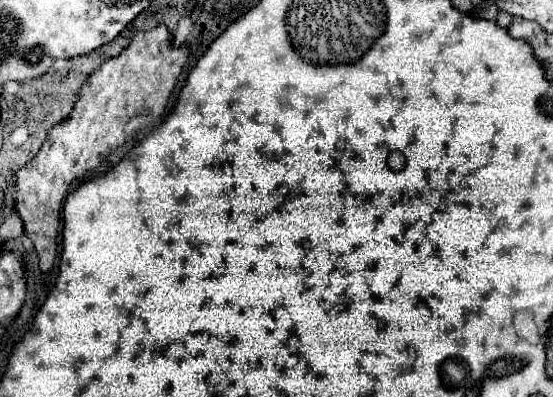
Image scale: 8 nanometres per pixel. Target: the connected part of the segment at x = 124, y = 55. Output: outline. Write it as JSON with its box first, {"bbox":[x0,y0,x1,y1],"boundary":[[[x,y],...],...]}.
{"bbox":[16,25,188,275],"boundary":[[[164,25],[136,33],[132,43],[118,57],[108,59],[90,75],[70,117],[52,127],[40,153],[16,171],[16,213],[24,223],[24,233],[34,243],[44,275],[48,275],[54,265],[60,209],[72,191],[72,185],[88,177],[110,151],[122,147],[126,139],[142,127],[160,123],[168,97],[186,61],[188,47],[172,49],[172,41]]]}

